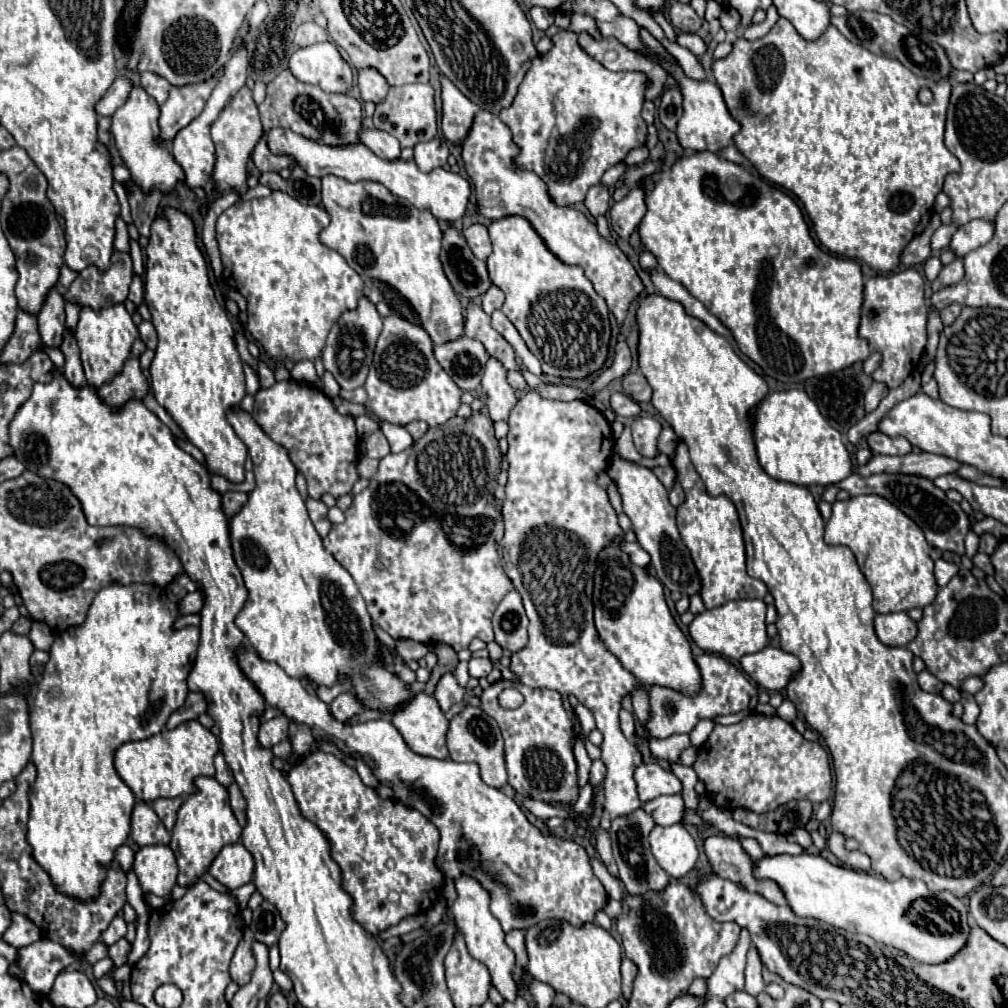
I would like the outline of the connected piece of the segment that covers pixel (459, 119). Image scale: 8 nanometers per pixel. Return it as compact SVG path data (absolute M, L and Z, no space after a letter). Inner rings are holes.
M440 78L442 82L442 132L448 142L462 144L470 132L472 120L480 110L474 102L470 102L448 78Z

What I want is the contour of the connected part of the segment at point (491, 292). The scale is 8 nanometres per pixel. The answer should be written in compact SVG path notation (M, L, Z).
M490 286L486 290L486 294L482 296L480 304L482 304L482 308L484 308L486 314L492 314L494 310L502 308L502 304L504 304L504 292L498 286Z

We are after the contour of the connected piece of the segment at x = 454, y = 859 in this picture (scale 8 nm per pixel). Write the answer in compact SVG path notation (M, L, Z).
M250 650L240 652L240 666L246 672L246 676L258 686L268 706L276 706L282 710L282 714L288 714L290 720L310 726L314 734L332 740L336 746L340 746L340 750L358 752L364 758L364 762L372 768L376 778L394 790L394 800L398 800L408 808L418 810L440 830L440 850L436 856L436 866L442 870L446 878L454 878L454 880L458 880L460 876L476 878L482 884L482 888L488 890L490 910L500 920L504 932L528 930L530 926L536 926L538 922L548 918L566 920L572 926L584 926L588 922L594 922L596 912L604 908L608 896L602 882L592 872L586 850L574 840L564 840L550 832L542 832L540 828L530 824L524 812L520 810L520 806L512 798L508 798L498 788L484 784L476 764L460 764L454 760L420 756L406 746L404 738L392 726L392 722L382 718L356 726L346 726L336 722L330 716L328 704L324 704L318 696L308 694L298 678L290 678L278 664L266 662Z

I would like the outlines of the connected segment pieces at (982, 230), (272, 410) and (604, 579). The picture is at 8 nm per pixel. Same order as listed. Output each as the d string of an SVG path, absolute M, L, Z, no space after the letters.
M972 220L968 222L968 226L962 226L950 242L950 248L954 250L956 258L964 258L968 252L976 250L978 246L982 246L984 242L988 242L994 234L994 226L990 222L984 220Z
M276 382L266 390L256 392L254 422L282 448L286 448L292 464L304 474L308 482L308 494L320 500L322 494L332 494L334 498L352 492L358 480L356 472L356 444L358 434L354 420L350 416L338 414L332 400L308 382Z
M616 538L616 544L598 554L598 568L594 574L594 622L598 636L608 652L612 652L620 660L624 670L634 674L646 688L664 686L678 690L684 696L696 696L702 688L702 674L694 660L688 638L682 634L670 614L664 598L664 586L654 576L650 576L648 570L638 568L630 562L630 558L618 548L620 540L622 538Z

